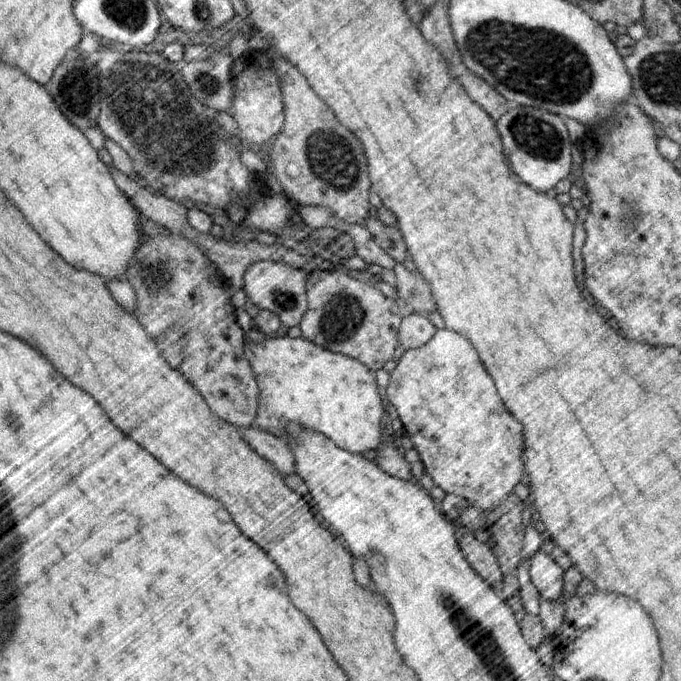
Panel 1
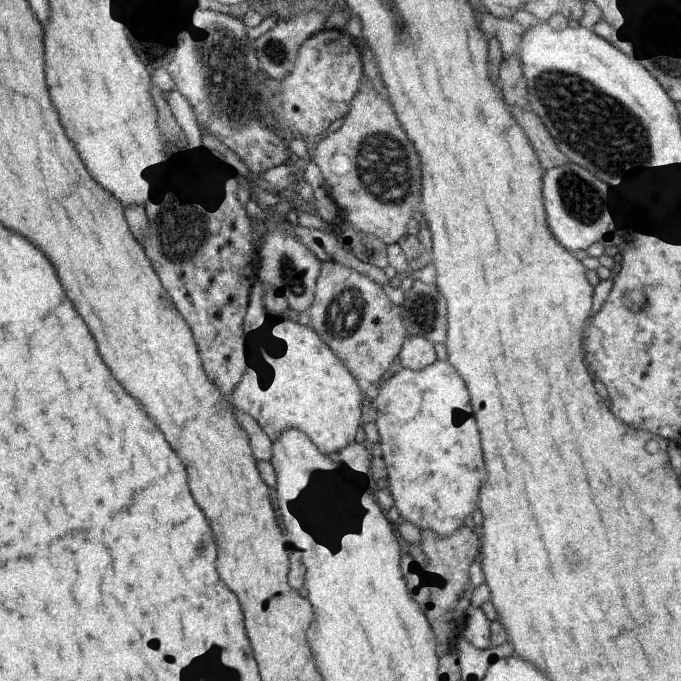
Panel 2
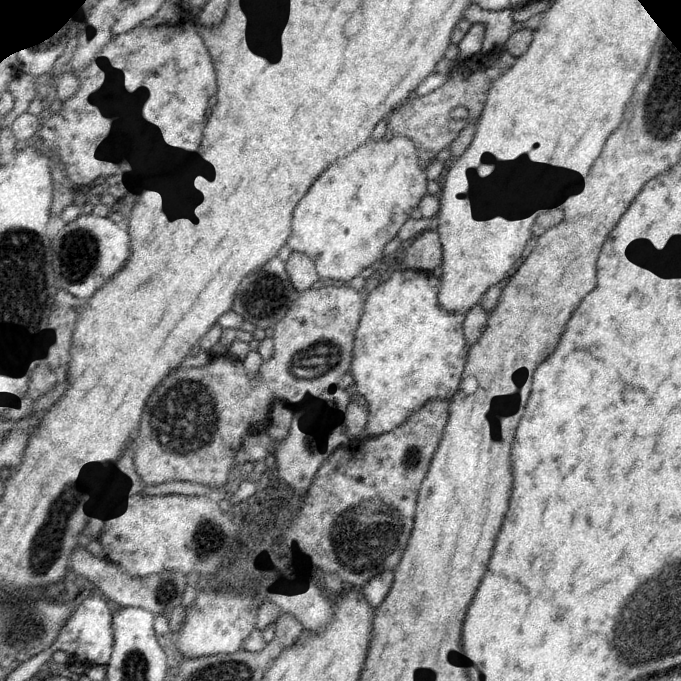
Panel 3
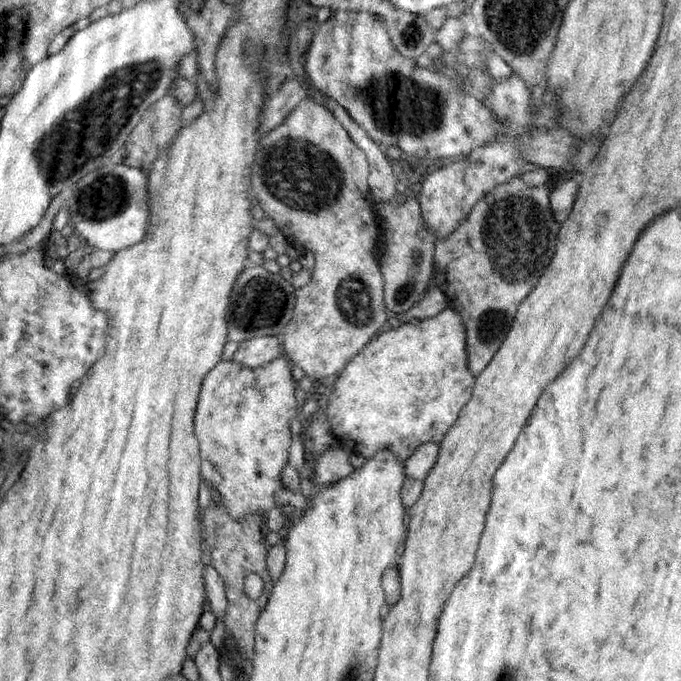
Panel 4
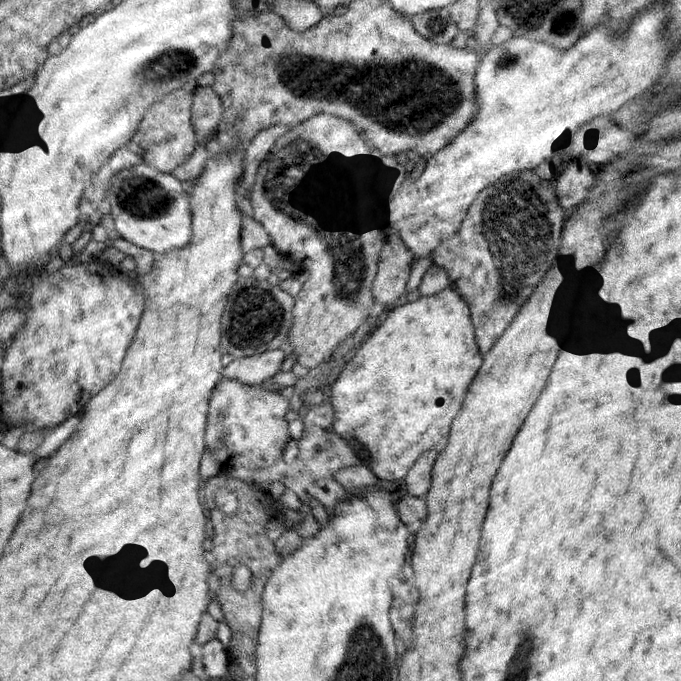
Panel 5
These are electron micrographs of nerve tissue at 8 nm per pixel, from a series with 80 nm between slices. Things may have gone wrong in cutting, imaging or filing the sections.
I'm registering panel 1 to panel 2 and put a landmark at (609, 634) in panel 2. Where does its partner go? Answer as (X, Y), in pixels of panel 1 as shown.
(678, 551)

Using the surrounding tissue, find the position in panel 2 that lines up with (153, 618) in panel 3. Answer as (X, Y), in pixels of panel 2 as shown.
(254, 17)

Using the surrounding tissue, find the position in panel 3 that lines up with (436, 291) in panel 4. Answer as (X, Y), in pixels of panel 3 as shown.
(350, 439)

